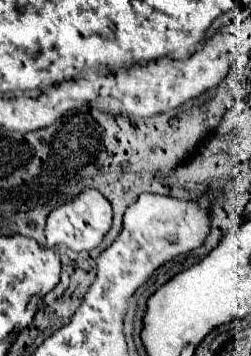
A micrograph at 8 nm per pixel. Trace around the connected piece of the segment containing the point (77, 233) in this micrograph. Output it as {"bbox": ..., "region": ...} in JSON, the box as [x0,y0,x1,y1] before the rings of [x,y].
{"bbox":[46,188,112,252],"region":[[[84,188],[78,196],[74,196],[70,202],[54,208],[46,218],[46,246],[68,246],[74,252],[92,250],[96,248],[104,234],[112,226],[112,206],[104,198],[94,198],[90,192],[98,192],[96,188]]]}

